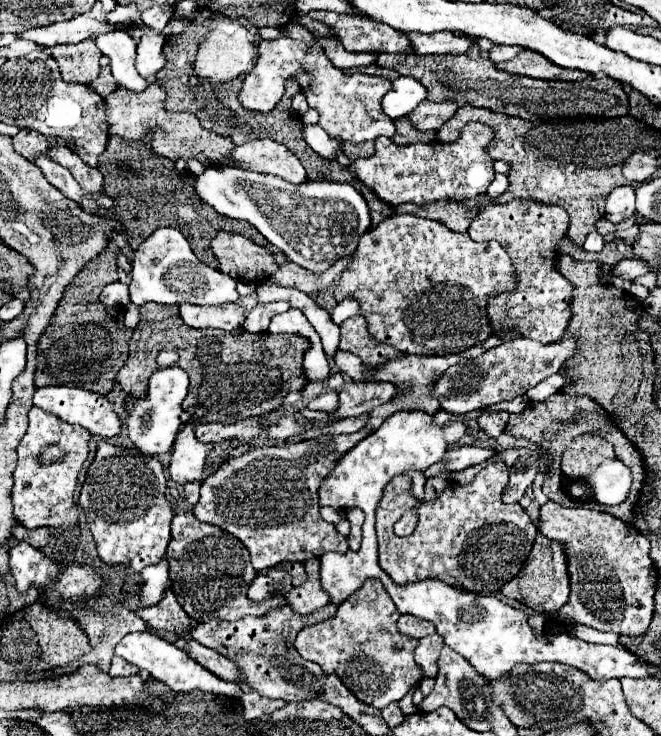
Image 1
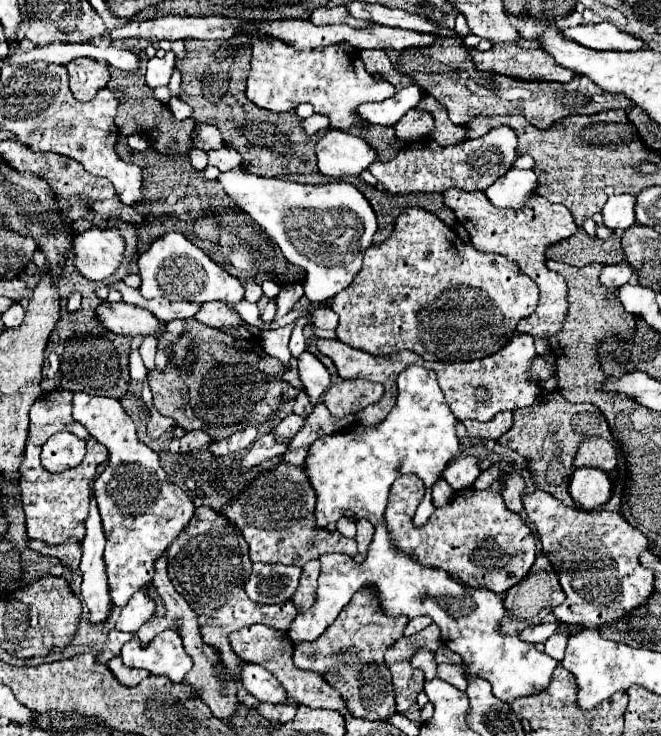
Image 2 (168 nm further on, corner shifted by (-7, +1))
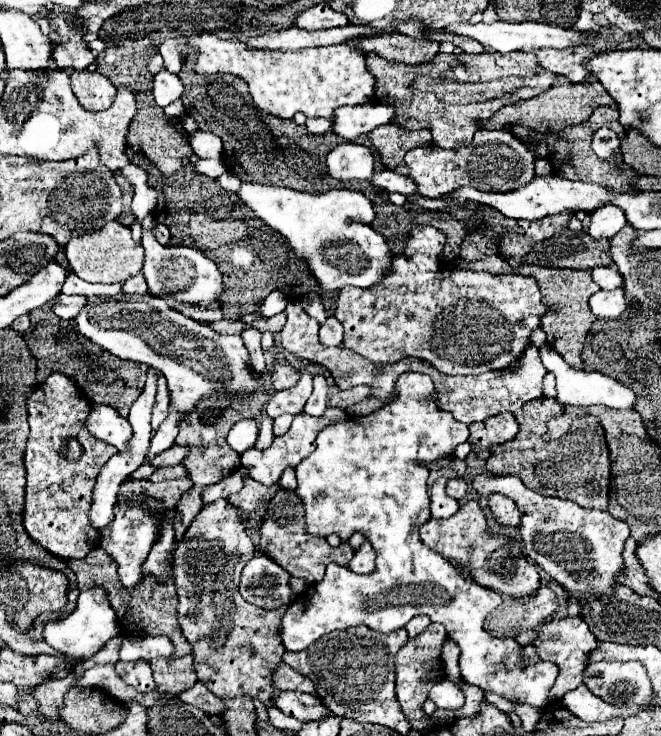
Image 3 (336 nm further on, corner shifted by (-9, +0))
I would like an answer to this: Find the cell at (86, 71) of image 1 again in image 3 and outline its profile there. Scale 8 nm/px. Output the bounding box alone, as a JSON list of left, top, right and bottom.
[70,70,116,112]

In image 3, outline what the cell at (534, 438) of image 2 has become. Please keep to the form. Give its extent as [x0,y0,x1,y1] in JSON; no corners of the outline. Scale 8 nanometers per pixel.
[486,398,610,510]

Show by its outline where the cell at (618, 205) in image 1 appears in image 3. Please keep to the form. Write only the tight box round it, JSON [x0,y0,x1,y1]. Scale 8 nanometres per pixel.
[588,204,628,240]

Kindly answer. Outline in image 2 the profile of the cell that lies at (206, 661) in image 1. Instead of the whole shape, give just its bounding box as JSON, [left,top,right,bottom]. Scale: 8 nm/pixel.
[240,663,288,705]

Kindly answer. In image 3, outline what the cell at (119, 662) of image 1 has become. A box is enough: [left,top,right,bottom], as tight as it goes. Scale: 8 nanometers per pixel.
[114,662,156,692]

